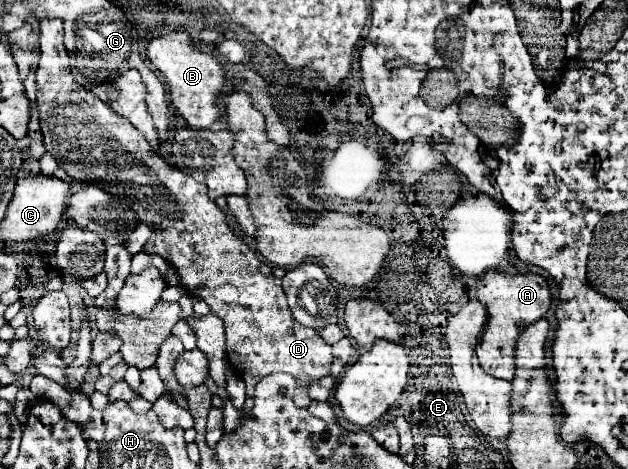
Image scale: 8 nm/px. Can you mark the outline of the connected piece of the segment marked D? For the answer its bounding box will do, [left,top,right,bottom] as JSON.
[36,20,330,412]

